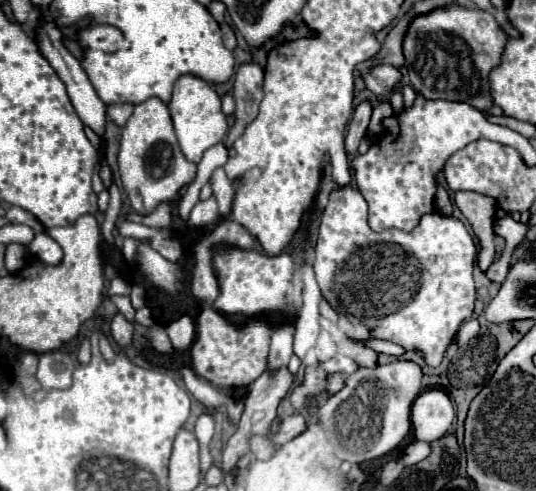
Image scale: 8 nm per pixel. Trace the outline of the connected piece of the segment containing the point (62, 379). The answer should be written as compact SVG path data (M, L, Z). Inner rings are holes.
M51 351L43 353L39 359L37 379L43 389L67 389L71 385L71 375L75 371L75 361L69 353Z

